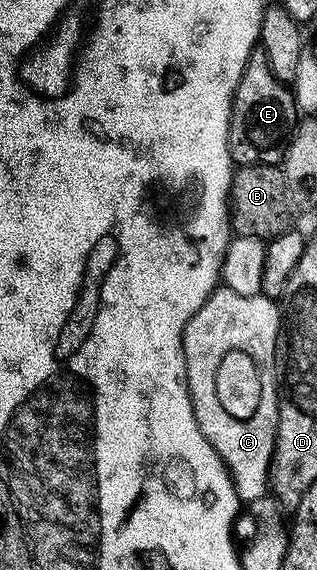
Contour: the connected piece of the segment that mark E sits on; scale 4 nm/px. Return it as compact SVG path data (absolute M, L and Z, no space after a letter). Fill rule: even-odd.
M255 47L248 55L240 83L234 92L234 102L230 105L230 130L226 147L235 166L277 166L299 120L300 109L295 105L293 92L270 70L266 52Z

